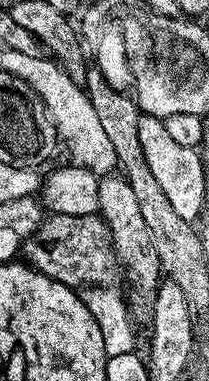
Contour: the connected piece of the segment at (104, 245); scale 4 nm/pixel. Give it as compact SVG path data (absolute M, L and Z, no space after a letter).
M48 214L43 224L23 242L21 252L27 266L45 273L53 281L61 281L67 287L79 289L84 285L107 285L117 275L115 246L111 243L111 231L103 216L63 216Z

